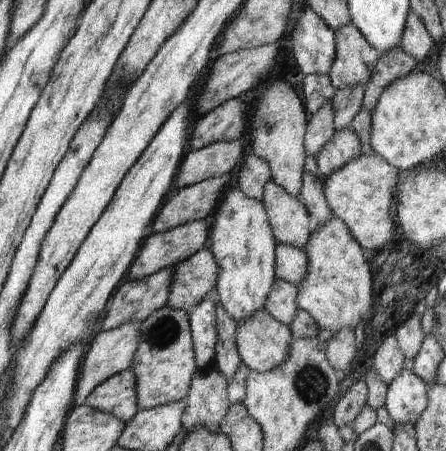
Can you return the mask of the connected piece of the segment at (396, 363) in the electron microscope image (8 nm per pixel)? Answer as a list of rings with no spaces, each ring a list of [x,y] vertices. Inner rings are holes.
[[[394,335],[383,339],[379,348],[375,351],[374,358],[375,361],[373,361],[372,370],[377,372],[378,376],[387,385],[404,368],[403,361],[405,361],[405,357]]]

